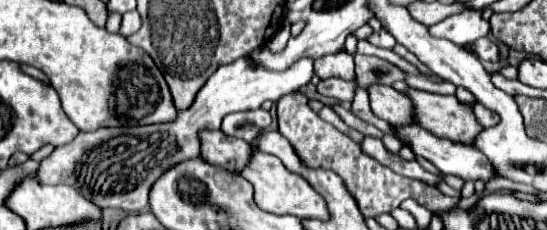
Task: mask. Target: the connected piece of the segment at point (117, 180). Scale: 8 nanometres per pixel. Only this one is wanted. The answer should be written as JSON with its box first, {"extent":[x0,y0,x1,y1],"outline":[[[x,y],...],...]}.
{"extent":[35,57,313,213],"outline":[[[241,57],[229,65],[223,65],[215,71],[215,75],[209,77],[209,81],[203,85],[203,89],[197,93],[191,109],[179,111],[177,119],[173,123],[161,123],[161,125],[145,125],[145,127],[101,127],[97,131],[79,131],[79,135],[67,143],[59,145],[53,149],[49,157],[45,157],[39,163],[39,169],[35,171],[35,179],[43,185],[71,185],[75,187],[85,199],[95,203],[97,207],[113,207],[113,209],[123,209],[129,213],[139,213],[149,205],[149,191],[151,185],[171,167],[175,167],[181,161],[201,157],[201,143],[199,143],[199,133],[205,129],[219,129],[221,119],[227,113],[233,111],[251,111],[259,109],[263,101],[277,101],[279,97],[293,93],[301,87],[305,87],[313,73],[313,57],[301,57],[293,65],[289,65],[285,71],[273,71],[263,65],[255,65],[251,57]]]}

